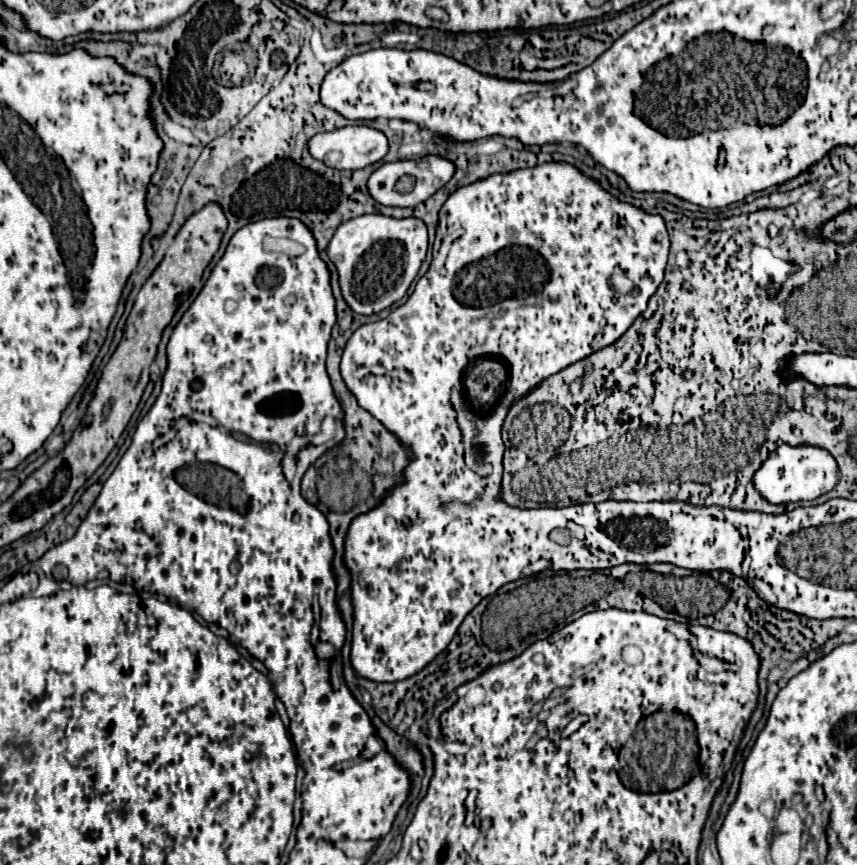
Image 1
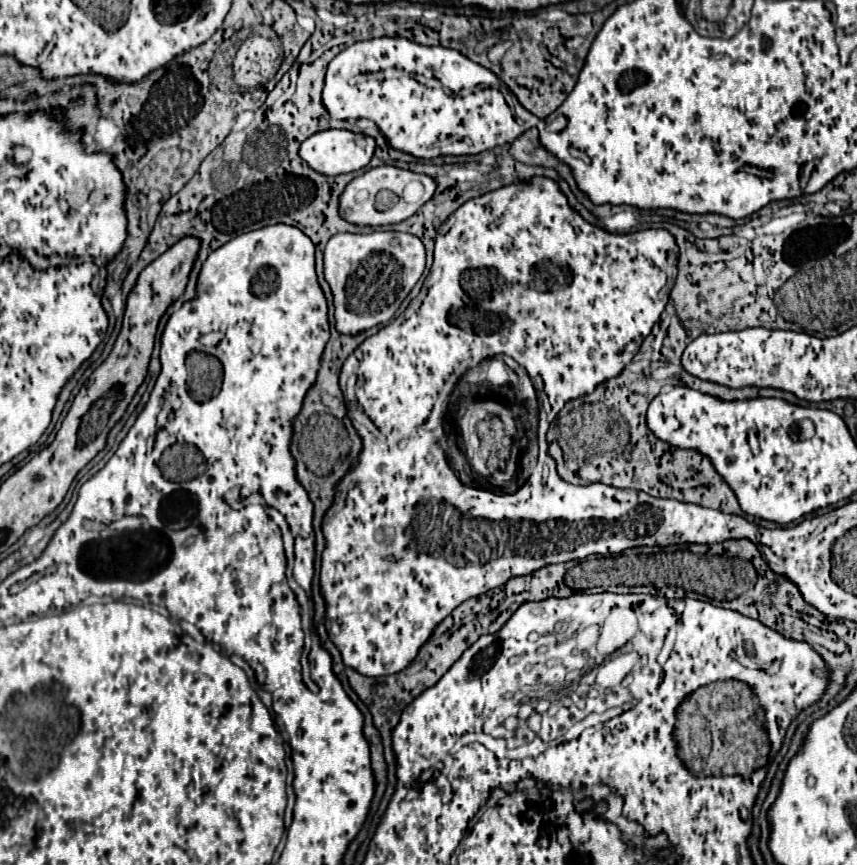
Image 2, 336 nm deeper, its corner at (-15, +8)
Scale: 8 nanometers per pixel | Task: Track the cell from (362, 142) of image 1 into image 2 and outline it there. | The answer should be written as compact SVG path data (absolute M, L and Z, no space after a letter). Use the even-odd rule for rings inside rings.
M327 129L327 131L319 131L315 135L311 135L309 139L305 139L299 147L299 157L317 173L327 175L327 177L335 177L341 173L351 173L351 171L359 171L363 169L375 151L375 141L367 135L361 133L353 133L353 131L341 131L341 129Z

